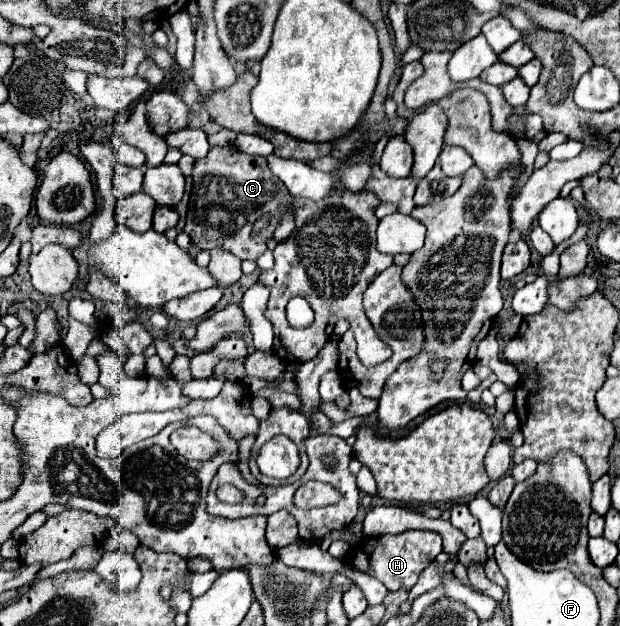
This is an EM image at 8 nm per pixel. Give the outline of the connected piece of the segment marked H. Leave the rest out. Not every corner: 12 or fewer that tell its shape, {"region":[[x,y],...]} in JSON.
{"region":[[430,530],[366,536],[350,564],[410,590],[442,552]]}

